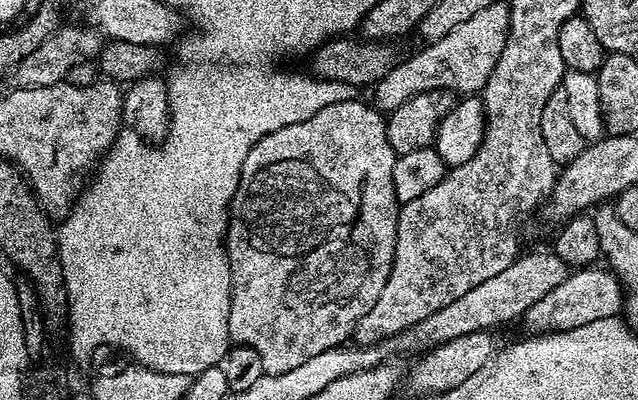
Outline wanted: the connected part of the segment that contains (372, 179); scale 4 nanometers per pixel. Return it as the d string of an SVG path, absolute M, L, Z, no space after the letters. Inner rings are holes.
M353 99L322 107L318 115L266 135L252 148L250 155L246 155L246 163L240 172L240 186L232 200L226 238L232 272L228 336L236 345L253 348L261 356L265 374L294 371L294 367L302 367L306 359L314 359L314 355L322 355L322 351L343 346L353 336L356 322L370 311L370 307L374 307L378 295L382 295L382 287L386 287L388 282L396 254L396 232L400 218L400 205L394 187L394 167L398 155L390 147L390 139L386 135L388 123L385 114L375 104L365 101Z

